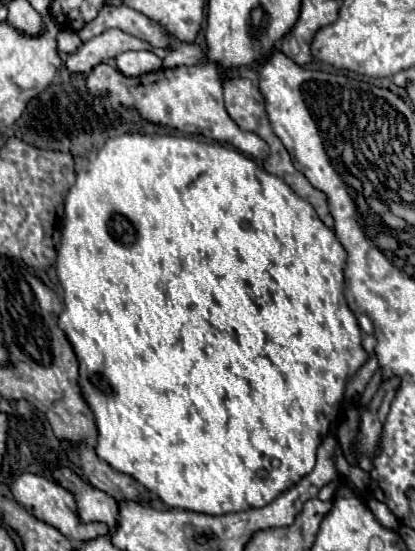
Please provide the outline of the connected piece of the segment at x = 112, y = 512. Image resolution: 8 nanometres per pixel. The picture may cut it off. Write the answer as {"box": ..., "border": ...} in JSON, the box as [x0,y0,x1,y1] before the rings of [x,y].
{"box":[55,469,117,527],"border":[[[57,469],[55,479],[75,495],[81,521],[101,521],[101,523],[107,523],[109,527],[115,527],[117,503],[111,495],[95,487],[89,487],[71,469]]]}

